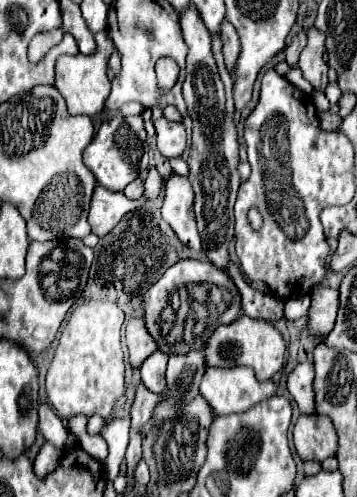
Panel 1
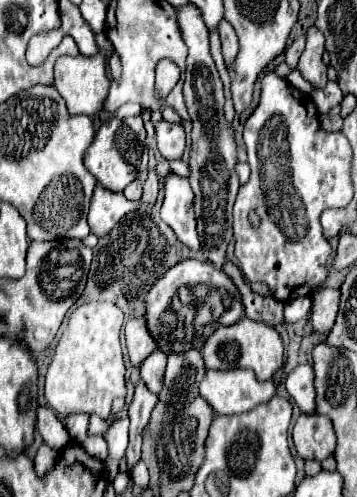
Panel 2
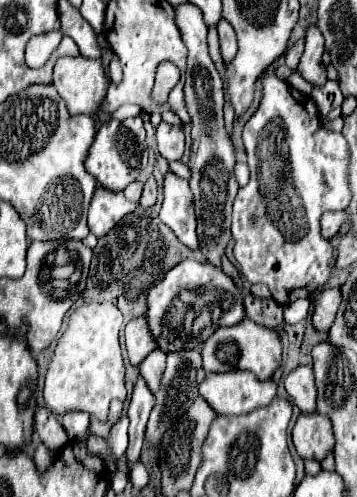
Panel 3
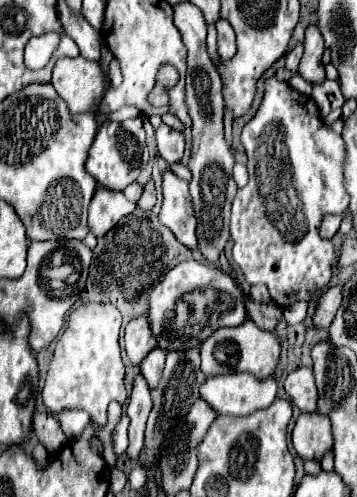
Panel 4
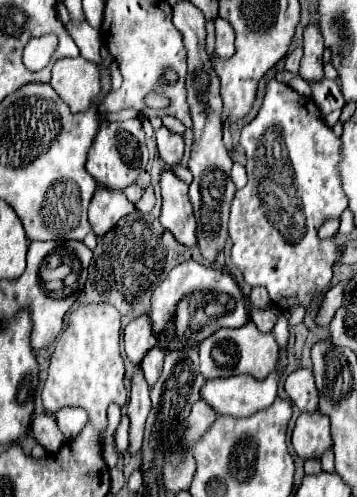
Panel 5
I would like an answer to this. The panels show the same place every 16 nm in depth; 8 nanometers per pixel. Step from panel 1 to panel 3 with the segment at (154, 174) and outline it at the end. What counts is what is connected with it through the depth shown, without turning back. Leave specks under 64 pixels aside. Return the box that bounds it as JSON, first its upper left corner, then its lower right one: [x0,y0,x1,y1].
[140,174,158,208]

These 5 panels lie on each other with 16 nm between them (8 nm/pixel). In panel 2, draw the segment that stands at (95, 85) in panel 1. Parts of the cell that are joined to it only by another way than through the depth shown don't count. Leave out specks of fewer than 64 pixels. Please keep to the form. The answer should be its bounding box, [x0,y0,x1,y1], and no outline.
[54,34,112,116]

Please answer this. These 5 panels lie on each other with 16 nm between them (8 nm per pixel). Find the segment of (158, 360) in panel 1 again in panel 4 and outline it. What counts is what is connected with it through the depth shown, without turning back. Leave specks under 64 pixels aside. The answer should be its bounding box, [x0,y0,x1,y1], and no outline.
[140,348,166,390]

